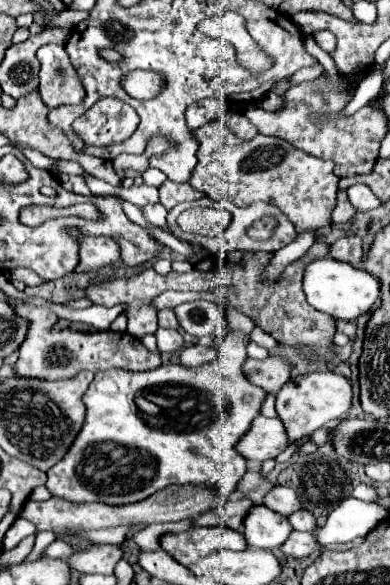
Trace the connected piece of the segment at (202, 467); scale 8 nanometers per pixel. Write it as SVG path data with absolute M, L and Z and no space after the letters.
M234 336L230 338L230 346L234 346L230 356L220 348L220 354L214 362L198 368L172 364L148 372L98 372L84 394L86 422L82 432L66 456L52 466L52 470L48 470L46 488L50 494L68 502L102 502L110 506L124 506L140 502L170 484L192 484L212 488L222 500L226 500L246 474L246 460L242 454L238 454L236 442L248 432L252 420L260 414L264 398L268 396L264 388L254 386L242 374L246 342Z

